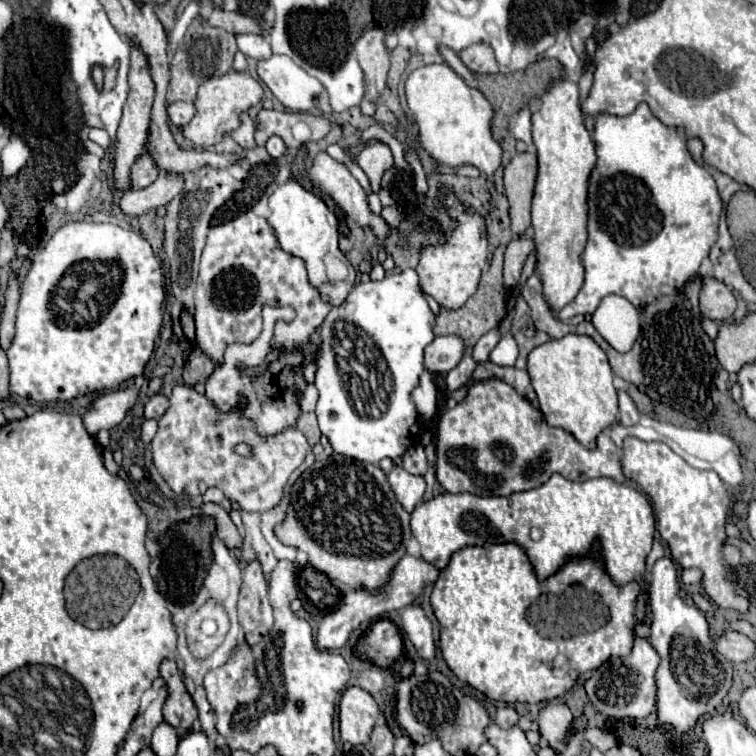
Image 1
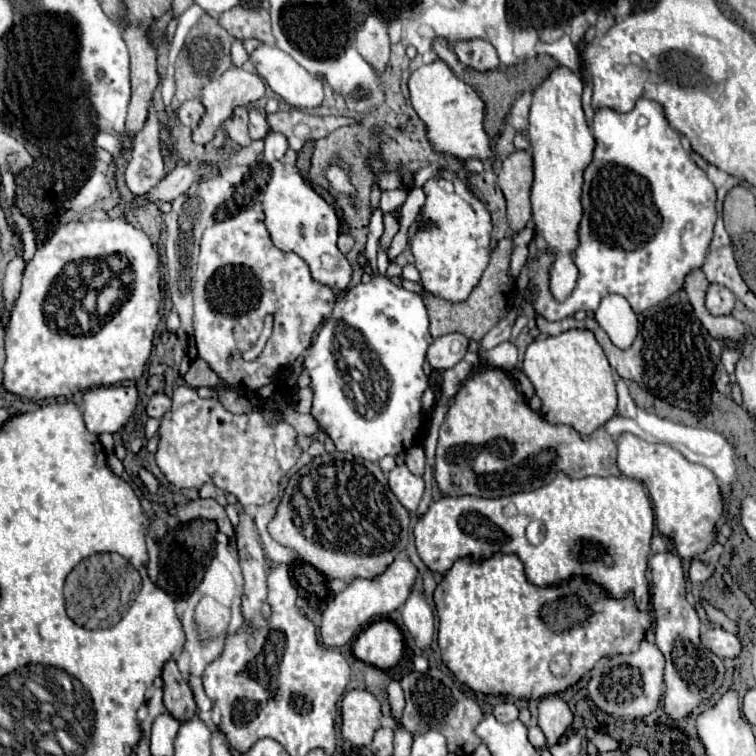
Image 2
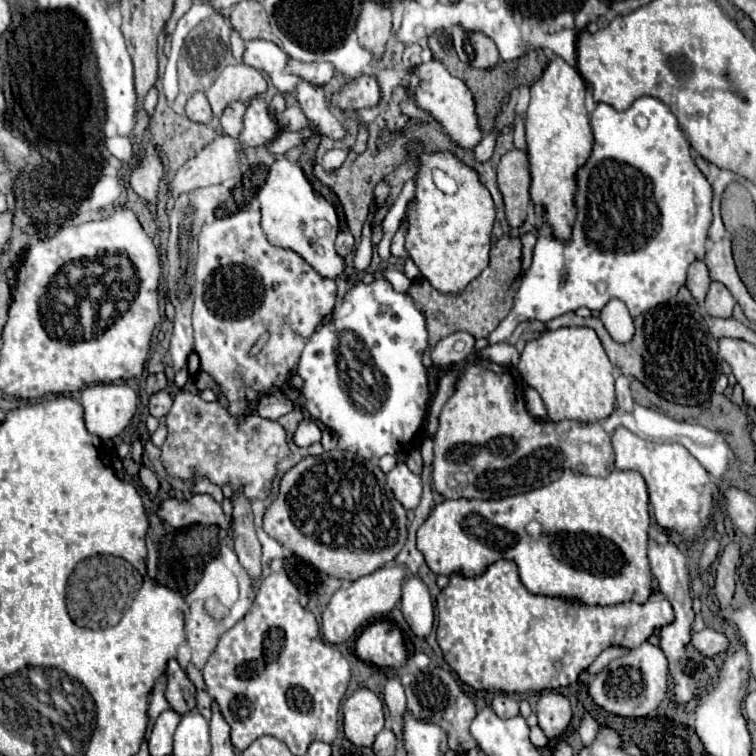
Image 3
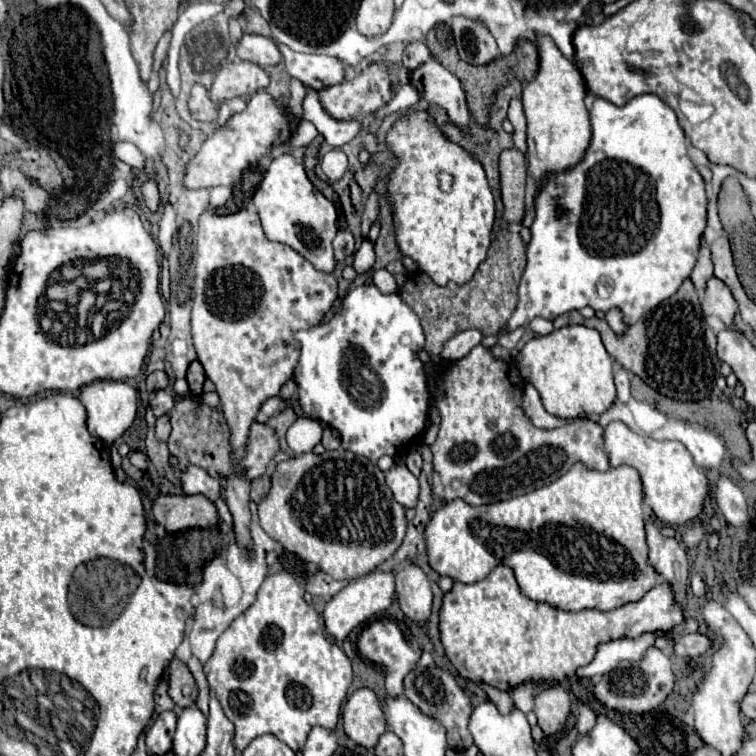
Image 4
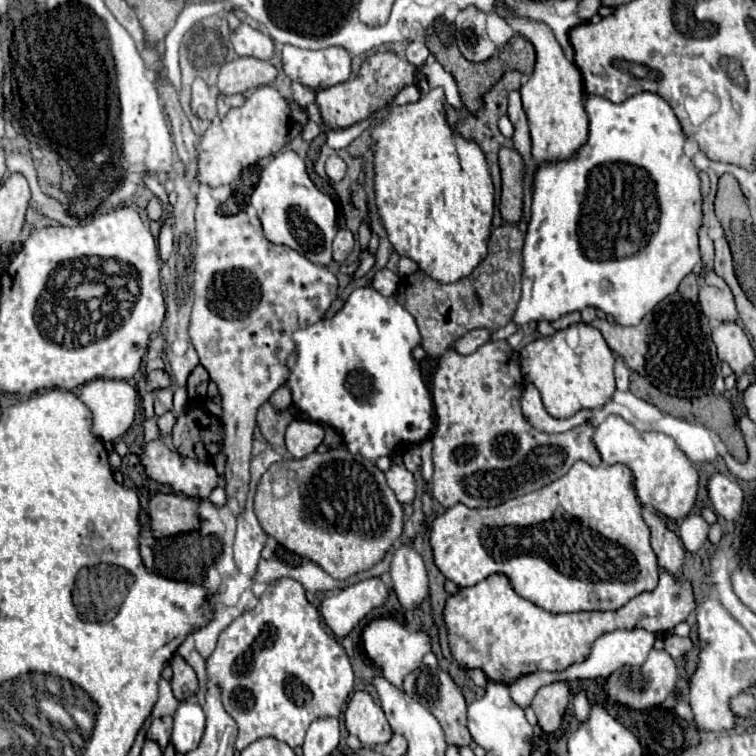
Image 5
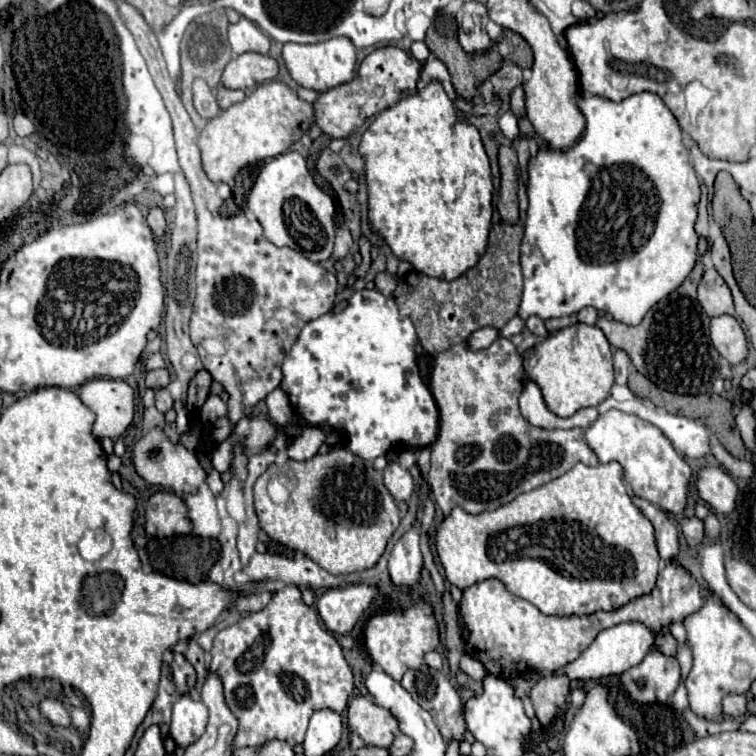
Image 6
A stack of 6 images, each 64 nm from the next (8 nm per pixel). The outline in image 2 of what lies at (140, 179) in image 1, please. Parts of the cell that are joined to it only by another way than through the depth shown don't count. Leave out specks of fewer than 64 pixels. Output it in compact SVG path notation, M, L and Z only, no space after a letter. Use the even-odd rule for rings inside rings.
M150 108L146 126L134 140L132 158L124 172L130 192L148 192L166 174L162 154L160 154L160 122L156 118L156 108Z

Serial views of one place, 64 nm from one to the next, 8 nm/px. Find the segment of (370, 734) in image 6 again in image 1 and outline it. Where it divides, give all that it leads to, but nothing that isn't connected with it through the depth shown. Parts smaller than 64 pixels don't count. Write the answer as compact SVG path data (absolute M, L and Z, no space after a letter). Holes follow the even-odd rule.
M348 686L340 698L340 736L342 742L366 744L378 720L378 704L360 686Z

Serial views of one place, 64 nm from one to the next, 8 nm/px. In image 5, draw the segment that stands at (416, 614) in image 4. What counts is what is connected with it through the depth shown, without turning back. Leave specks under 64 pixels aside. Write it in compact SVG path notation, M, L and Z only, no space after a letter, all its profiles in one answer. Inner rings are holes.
M412 544L396 550L390 566L390 576L392 588L404 610L420 608L422 602L430 596L424 562Z

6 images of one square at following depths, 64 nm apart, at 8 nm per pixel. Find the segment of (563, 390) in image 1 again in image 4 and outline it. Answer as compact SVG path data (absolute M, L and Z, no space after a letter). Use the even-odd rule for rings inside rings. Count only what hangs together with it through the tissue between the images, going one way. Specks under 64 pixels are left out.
M564 326L546 336L538 336L520 350L516 366L522 378L540 392L544 408L556 418L600 416L616 400L612 360L594 328Z

